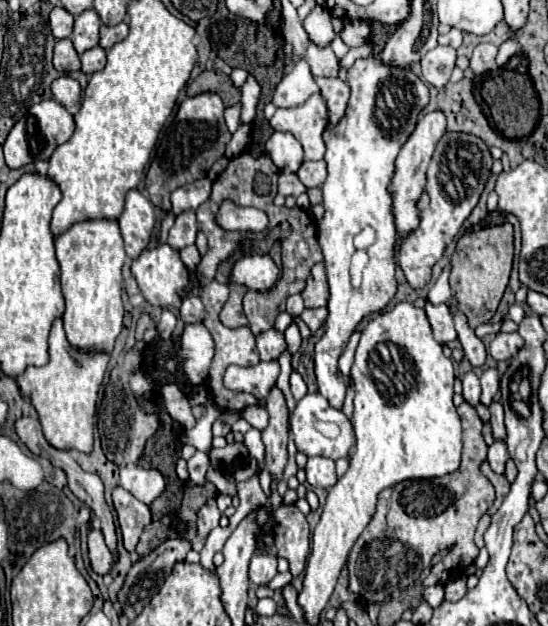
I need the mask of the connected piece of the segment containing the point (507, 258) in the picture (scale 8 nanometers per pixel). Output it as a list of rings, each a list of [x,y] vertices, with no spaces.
[[[510,223],[486,227],[474,233],[466,233],[458,239],[450,265],[450,287],[458,297],[458,307],[468,317],[470,327],[488,323],[496,313],[496,307],[508,285],[514,255],[514,231]]]

